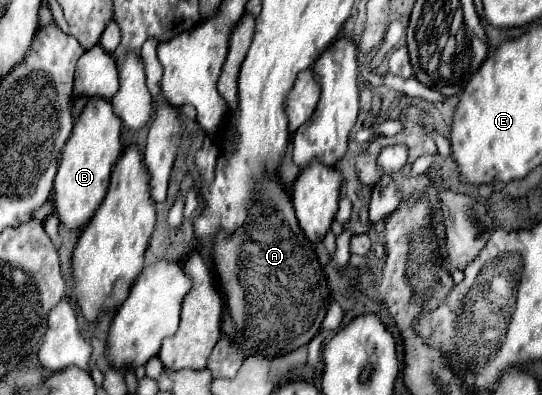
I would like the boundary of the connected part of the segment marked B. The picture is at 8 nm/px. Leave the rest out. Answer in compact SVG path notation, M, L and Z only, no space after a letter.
M90 98L80 118L76 120L72 136L62 148L58 172L54 178L54 208L60 222L68 230L86 226L102 204L108 190L112 166L122 152L120 126L120 118L114 114L112 104L104 98Z

